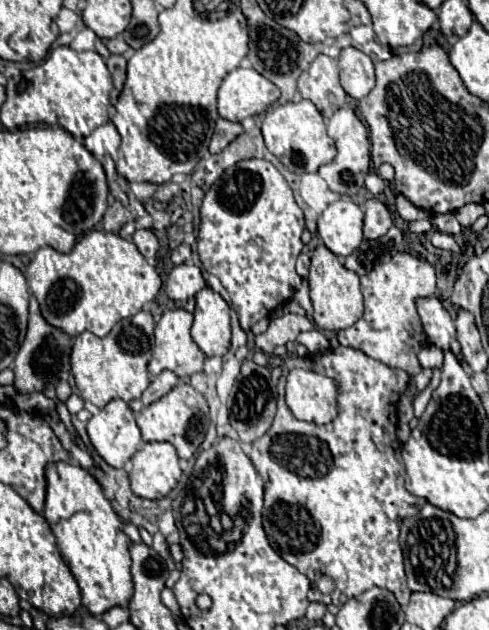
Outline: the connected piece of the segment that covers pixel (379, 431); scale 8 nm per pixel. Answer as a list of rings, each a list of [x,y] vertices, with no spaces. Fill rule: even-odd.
[[[336,347],[324,355],[312,359],[290,357],[284,361],[284,375],[277,385],[277,412],[268,433],[252,443],[250,459],[256,471],[264,479],[264,525],[266,535],[274,549],[284,561],[294,565],[310,581],[318,581],[320,575],[328,573],[336,581],[336,591],[328,595],[326,603],[342,605],[350,597],[364,593],[370,587],[382,587],[394,593],[398,603],[404,607],[410,599],[410,589],[406,585],[404,555],[398,545],[400,523],[420,513],[424,499],[408,493],[404,487],[404,463],[394,451],[396,441],[396,403],[402,397],[410,375],[402,369],[386,367],[384,363],[368,357],[352,347]],[[292,369],[310,369],[316,373],[330,375],[338,385],[338,417],[332,423],[316,425],[298,421],[284,403],[284,381]]]

